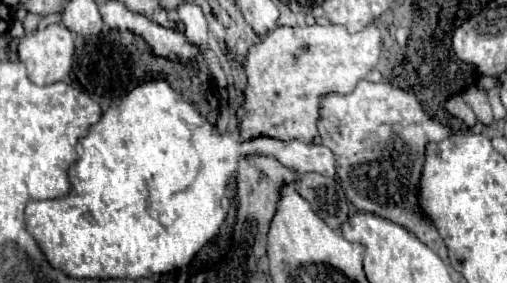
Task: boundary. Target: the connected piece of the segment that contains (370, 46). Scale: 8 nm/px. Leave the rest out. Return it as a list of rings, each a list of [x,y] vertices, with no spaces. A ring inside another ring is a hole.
[[[376,22],[368,24],[366,28],[362,28],[360,32],[356,34],[350,34],[344,26],[336,26],[336,24],[330,24],[330,26],[278,26],[274,28],[268,36],[264,36],[258,44],[250,46],[248,50],[248,56],[244,60],[244,72],[248,76],[248,86],[246,86],[246,98],[244,98],[244,104],[240,106],[238,110],[238,118],[242,120],[240,124],[240,138],[254,138],[258,134],[266,134],[266,136],[272,136],[272,138],[280,138],[280,140],[292,140],[292,138],[302,138],[304,142],[312,142],[314,136],[318,134],[316,130],[316,120],[318,120],[318,102],[322,98],[322,94],[328,94],[328,92],[340,92],[340,94],[350,94],[354,90],[354,86],[358,84],[358,80],[362,80],[380,60],[380,52],[382,52],[382,34],[380,34],[380,28]]]

